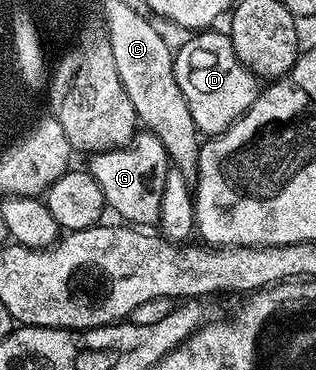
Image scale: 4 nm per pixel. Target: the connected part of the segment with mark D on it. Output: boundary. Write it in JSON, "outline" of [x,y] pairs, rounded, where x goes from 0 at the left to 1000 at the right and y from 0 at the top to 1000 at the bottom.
{"outline":[[[633,81],[551,141],[547,200],[598,286],[614,341],[649,370],[715,354],[823,262],[826,219],[741,146],[734,103],[718,84]]]}

